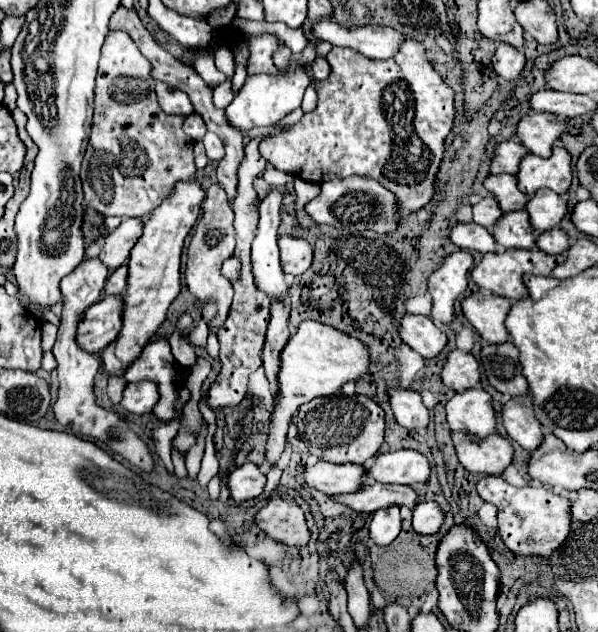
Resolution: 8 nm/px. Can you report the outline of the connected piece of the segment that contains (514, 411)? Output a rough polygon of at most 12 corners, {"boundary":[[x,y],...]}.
{"boundary":[[514,396],[502,404],[508,436],[524,450],[540,446],[542,426],[532,398]]}

